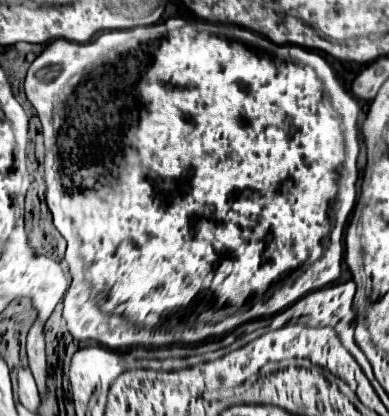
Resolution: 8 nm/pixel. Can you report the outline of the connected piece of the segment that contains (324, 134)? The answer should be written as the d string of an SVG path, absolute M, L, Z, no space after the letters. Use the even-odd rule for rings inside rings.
M182 20L182 28L170 28L166 36L158 36L158 40L146 40L146 44L138 44L138 48L122 48L126 42L126 30L102 32L97 40L95 38L88 44L76 44L58 38L49 42L44 52L28 68L24 90L28 102L34 106L42 122L44 144L46 144L44 164L46 164L46 186L48 186L46 192L48 208L52 212L53 224L62 236L66 236L68 232L78 232L78 240L82 240L82 260L86 260L86 272L72 272L72 284L62 300L64 304L62 316L68 324L68 332L76 340L96 340L114 350L132 348L132 346L160 348L170 344L196 344L212 336L222 336L248 320L272 316L278 310L284 310L282 308L284 302L286 306L290 306L308 292L318 290L330 282L336 282L341 275L344 232L357 200L356 183L360 174L357 168L360 152L360 132L358 132L360 108L356 104L356 98L352 93L344 90L333 68L317 52L304 50L300 46L290 46L292 60L300 62L296 64L292 60L282 60L288 54L284 50L280 52L280 46L270 44L270 52L278 52L280 56L274 58L262 54L259 48L244 44L242 40L220 38L208 32L202 22L204 20ZM116 42L122 44L114 48ZM60 148L66 148L66 154L62 154Z

